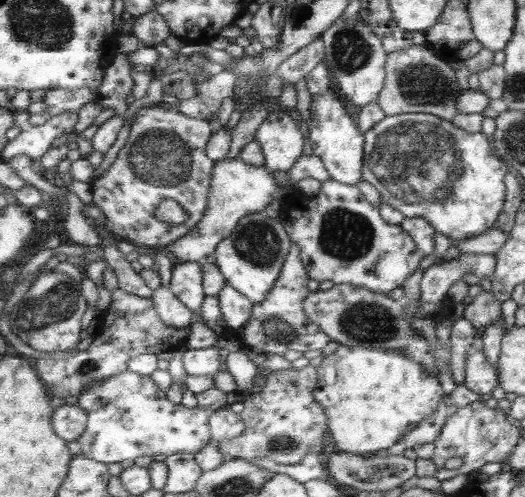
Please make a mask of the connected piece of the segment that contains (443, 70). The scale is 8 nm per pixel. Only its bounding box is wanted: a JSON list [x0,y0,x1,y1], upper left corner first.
[376,44,462,122]

